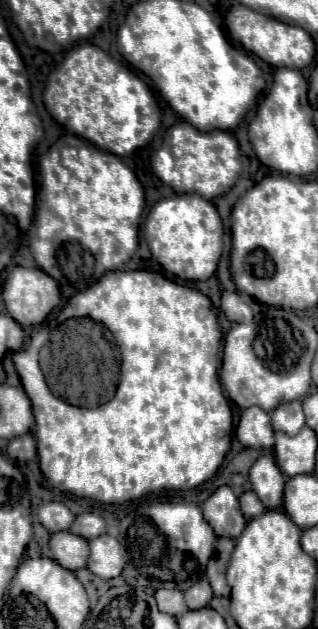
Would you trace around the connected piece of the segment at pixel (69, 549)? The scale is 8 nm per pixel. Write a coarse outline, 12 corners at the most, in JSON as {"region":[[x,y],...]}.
{"region":[[55,532],[49,548],[63,568],[87,564],[89,544],[73,532]]}

